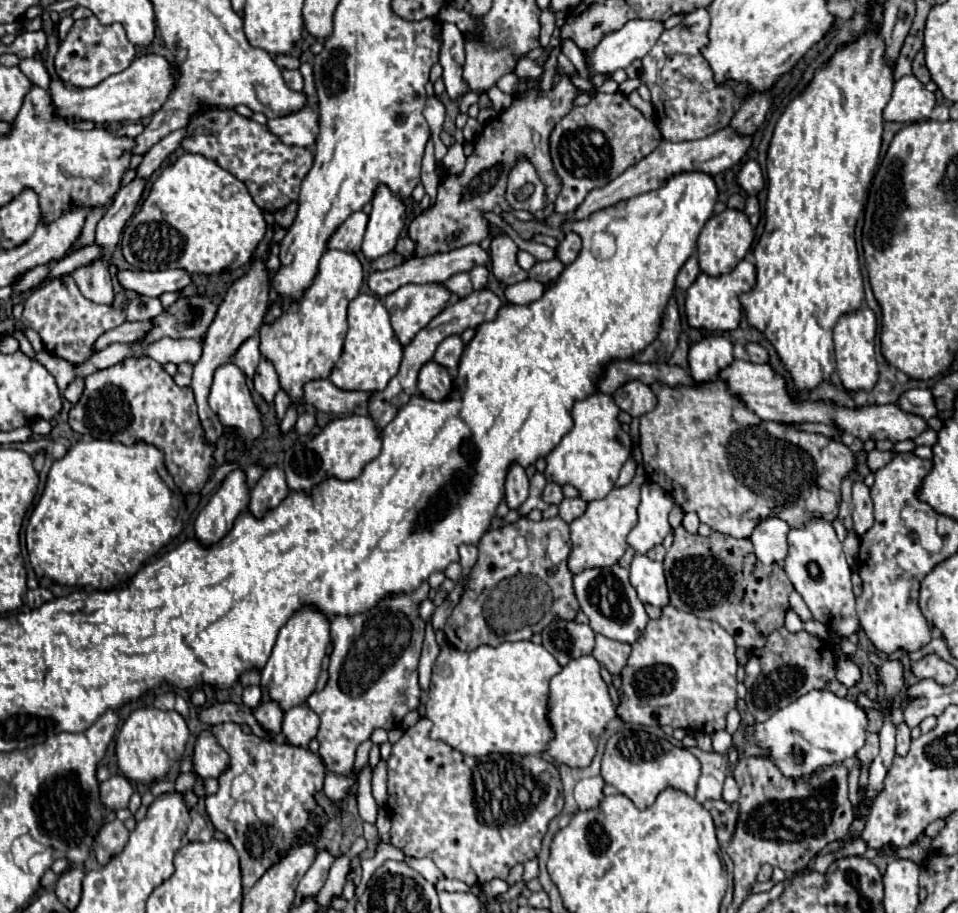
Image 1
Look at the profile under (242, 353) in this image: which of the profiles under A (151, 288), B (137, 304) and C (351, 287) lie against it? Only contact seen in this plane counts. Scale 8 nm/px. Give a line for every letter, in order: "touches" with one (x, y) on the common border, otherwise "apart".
A: apart
B: apart
C: touches (258, 345)

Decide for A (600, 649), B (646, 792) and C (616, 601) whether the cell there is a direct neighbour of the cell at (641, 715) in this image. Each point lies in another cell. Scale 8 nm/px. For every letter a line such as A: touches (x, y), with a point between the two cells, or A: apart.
A: touches (626, 661)
B: touches (640, 727)
C: touches (642, 633)

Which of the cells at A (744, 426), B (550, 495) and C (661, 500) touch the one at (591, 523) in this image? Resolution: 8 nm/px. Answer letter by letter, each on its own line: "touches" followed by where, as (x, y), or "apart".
A: touches (645, 473)
B: apart
C: touches (636, 513)

